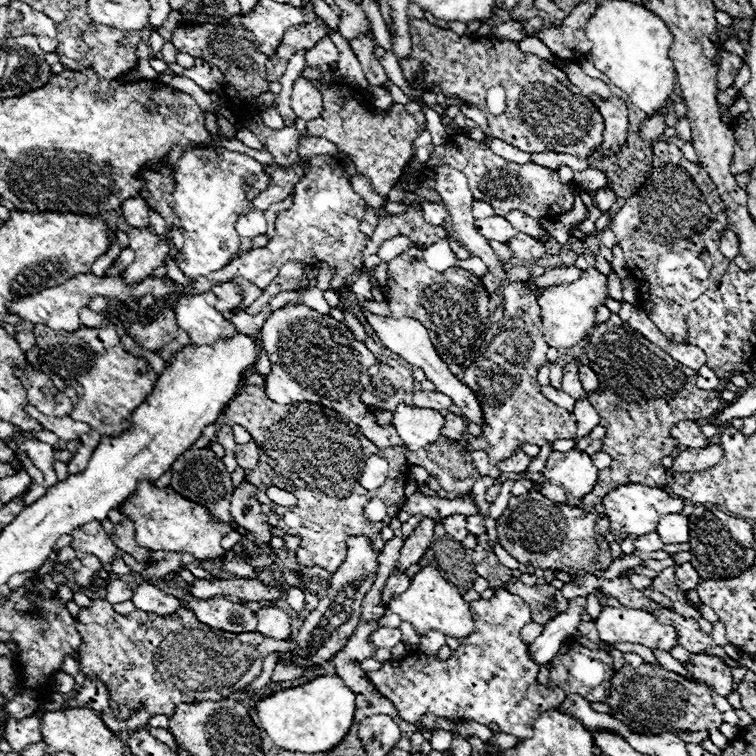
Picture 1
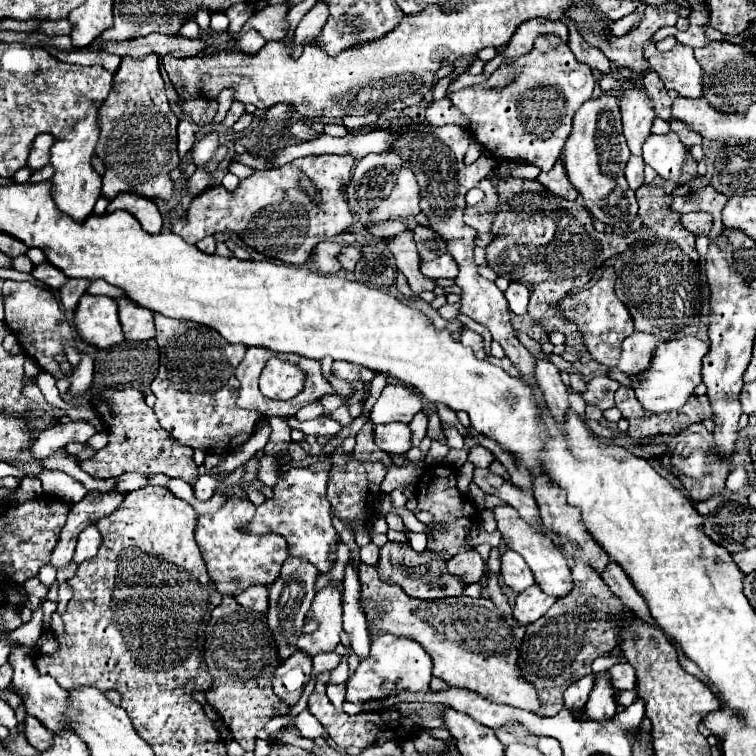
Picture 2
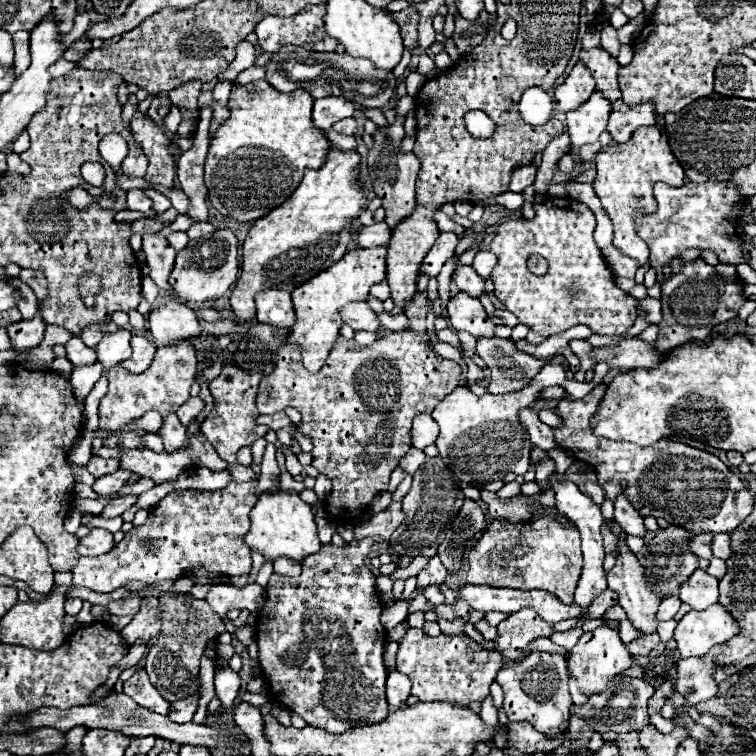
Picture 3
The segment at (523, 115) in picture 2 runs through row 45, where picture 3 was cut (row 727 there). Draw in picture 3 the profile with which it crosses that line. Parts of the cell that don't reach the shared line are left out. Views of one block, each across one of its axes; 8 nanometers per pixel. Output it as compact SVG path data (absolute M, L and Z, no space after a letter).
M532 652L524 662L502 668L496 676L496 682L504 690L504 710L510 722L528 720L538 732L560 734L568 728L572 698L568 694L568 670L566 658L552 652Z

